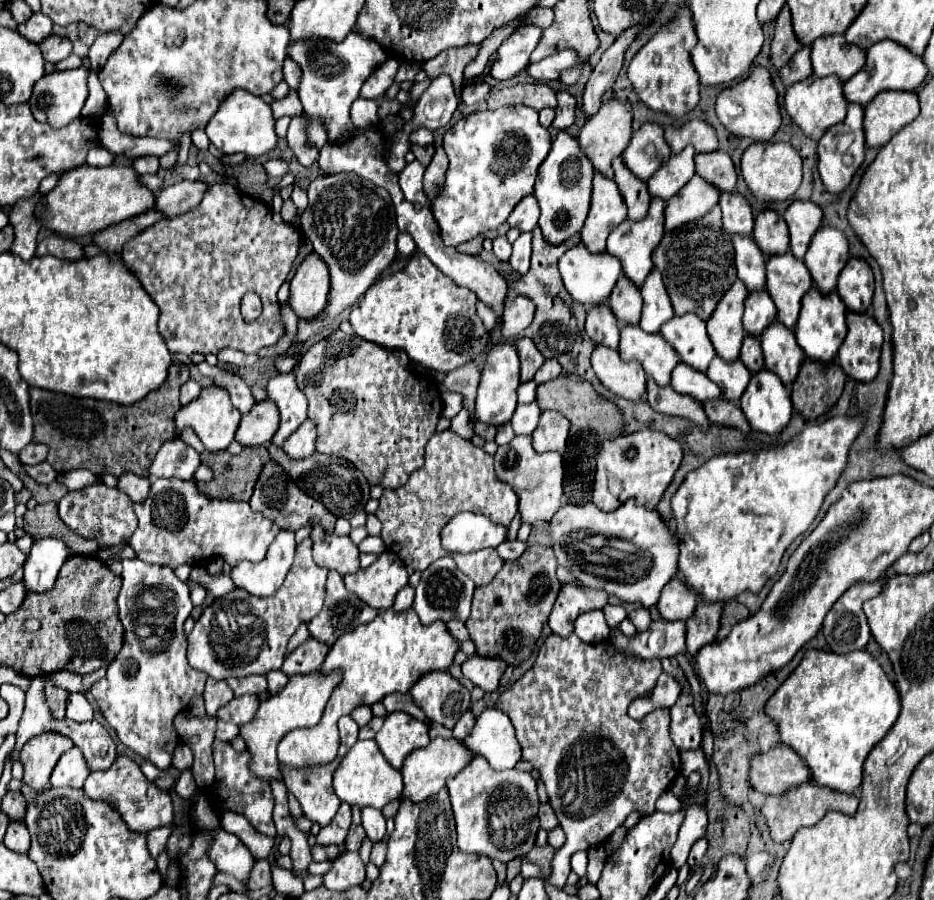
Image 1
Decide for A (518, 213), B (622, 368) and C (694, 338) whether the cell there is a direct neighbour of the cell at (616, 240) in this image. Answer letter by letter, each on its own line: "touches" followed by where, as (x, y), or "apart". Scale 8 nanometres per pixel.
A: apart
B: apart
C: apart

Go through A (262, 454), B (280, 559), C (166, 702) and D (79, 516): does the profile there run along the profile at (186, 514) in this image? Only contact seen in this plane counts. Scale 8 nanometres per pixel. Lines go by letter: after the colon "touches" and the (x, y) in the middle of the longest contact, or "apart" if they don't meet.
A: touches (219, 498)
B: touches (264, 555)
C: touches (154, 563)
D: touches (136, 525)

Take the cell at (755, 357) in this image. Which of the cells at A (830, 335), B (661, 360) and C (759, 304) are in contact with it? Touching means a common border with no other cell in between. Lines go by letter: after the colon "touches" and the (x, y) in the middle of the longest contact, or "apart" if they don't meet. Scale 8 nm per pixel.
A: apart
B: apart
C: touches (752, 335)

